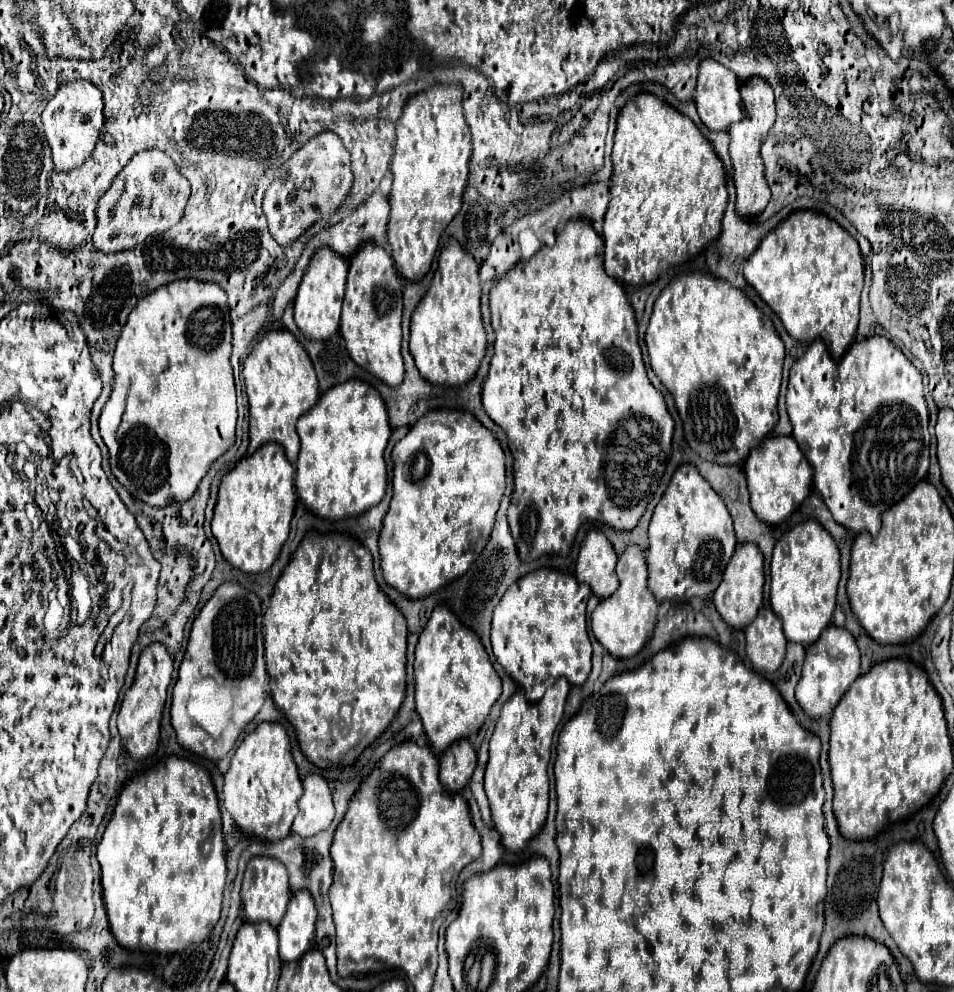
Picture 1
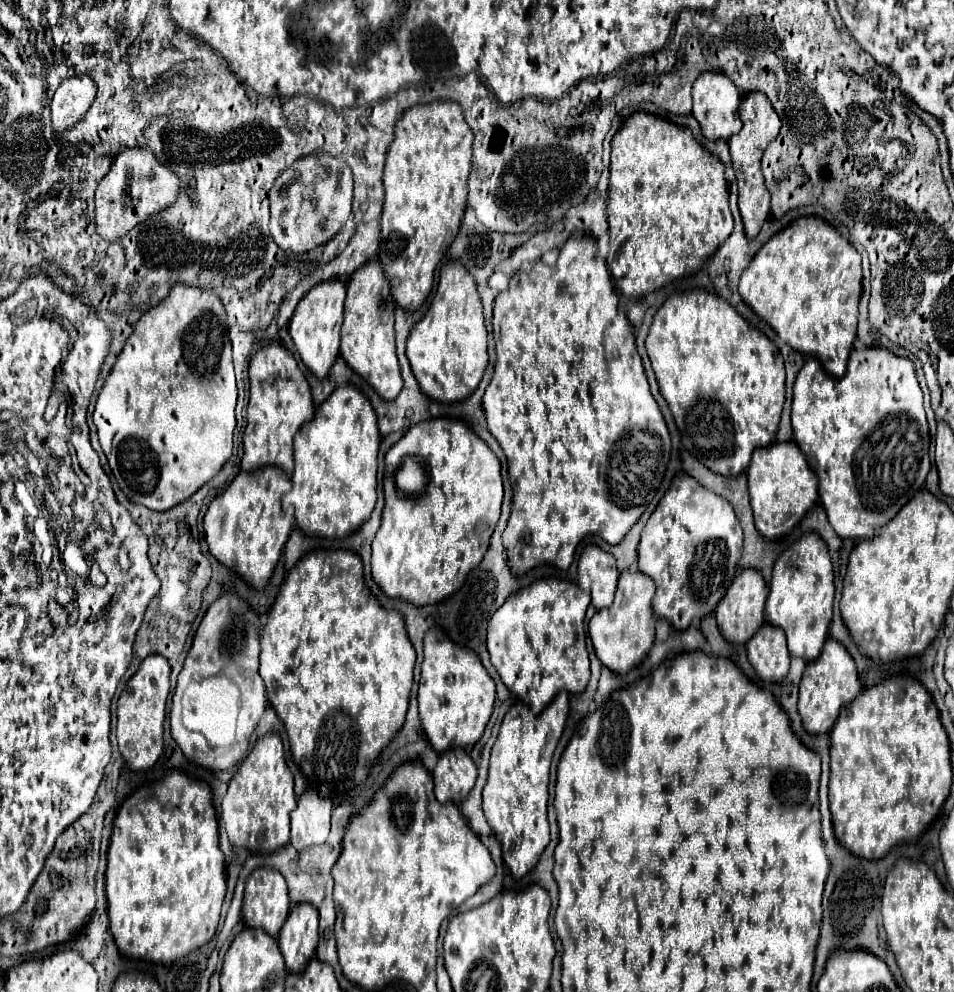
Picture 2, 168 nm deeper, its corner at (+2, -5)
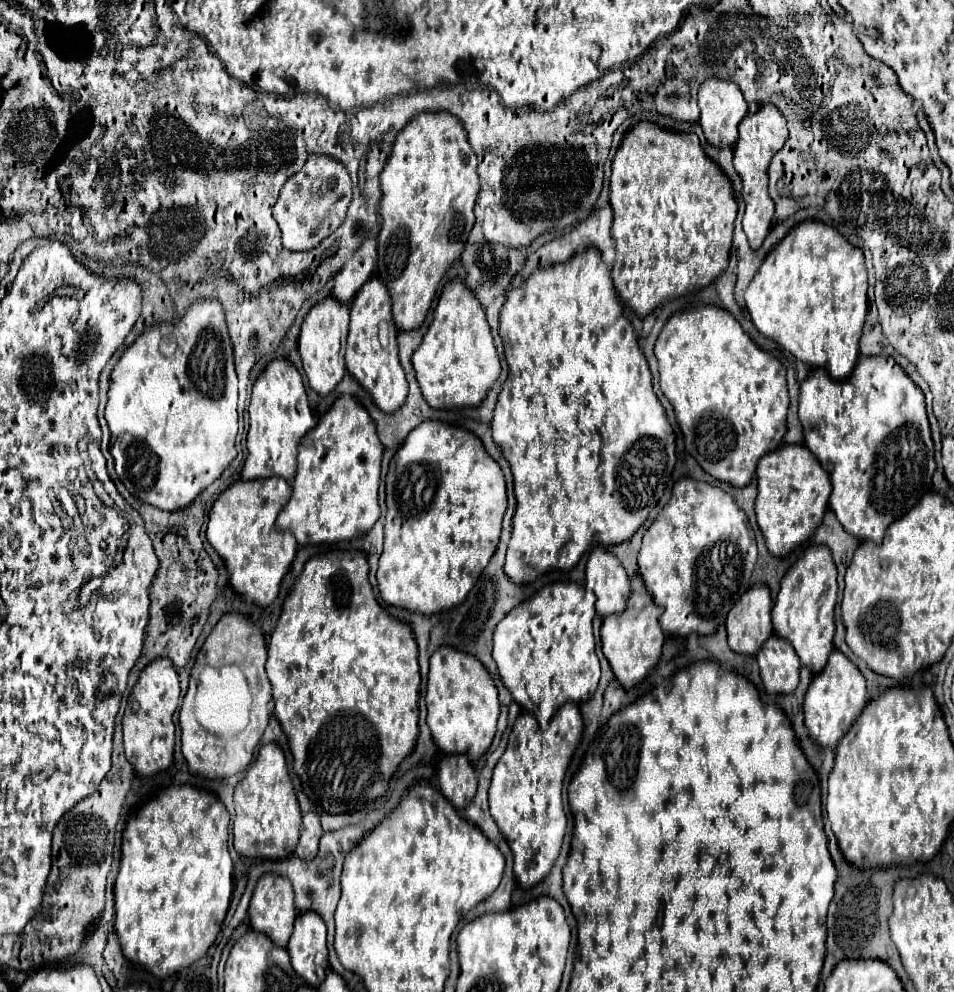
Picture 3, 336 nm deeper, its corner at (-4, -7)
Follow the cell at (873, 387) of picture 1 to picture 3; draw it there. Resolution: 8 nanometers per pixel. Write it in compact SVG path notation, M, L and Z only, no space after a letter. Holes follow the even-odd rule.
M890 355L862 357L850 379L844 381L830 379L826 371L814 369L800 385L798 419L804 429L804 445L816 455L832 479L830 509L846 533L860 541L870 539L882 543L886 527L906 515L922 495L932 491L936 463L924 393Z

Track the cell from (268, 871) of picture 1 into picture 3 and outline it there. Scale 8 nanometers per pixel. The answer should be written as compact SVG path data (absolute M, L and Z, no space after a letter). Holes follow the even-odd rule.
M276 873L262 875L256 883L248 915L254 931L266 933L278 947L286 947L296 919L290 879Z

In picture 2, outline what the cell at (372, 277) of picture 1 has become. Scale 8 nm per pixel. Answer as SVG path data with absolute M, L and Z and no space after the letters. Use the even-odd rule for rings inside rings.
M368 261L368 265L358 269L348 279L346 289L348 293L344 302L344 325L340 331L340 357L344 357L344 361L348 361L348 367L356 371L362 379L366 379L374 387L374 391L384 397L384 401L392 401L402 389L402 377L394 345L396 303L392 299L390 285L384 277L380 263Z

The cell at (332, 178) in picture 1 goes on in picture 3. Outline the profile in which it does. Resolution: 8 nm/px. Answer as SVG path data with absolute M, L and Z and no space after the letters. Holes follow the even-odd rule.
M310 155L304 167L292 175L274 205L274 219L282 231L282 245L290 251L310 251L332 235L346 219L352 201L352 181L346 167L326 155Z

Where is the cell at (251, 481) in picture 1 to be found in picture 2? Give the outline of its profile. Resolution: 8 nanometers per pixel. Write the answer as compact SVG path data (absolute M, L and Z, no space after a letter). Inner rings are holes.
M262 467L252 473L242 471L226 491L210 503L204 515L204 537L210 553L258 591L268 585L294 527L292 511L282 513L280 507L280 499L288 489L292 489L292 483L278 467Z

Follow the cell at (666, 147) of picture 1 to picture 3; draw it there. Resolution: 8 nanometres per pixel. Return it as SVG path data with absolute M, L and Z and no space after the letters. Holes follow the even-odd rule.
M640 121L638 125L634 125L628 135L622 139L622 145L618 147L618 153L614 155L612 161L612 177L610 177L610 205L614 211L614 225L612 225L612 237L616 243L616 261L612 267L612 281L614 281L614 289L618 291L620 299L632 307L636 311L636 315L644 317L648 315L652 309L656 309L658 305L666 303L668 299L680 297L688 291L696 291L702 287L708 287L724 269L728 263L728 255L730 255L730 245L732 245L732 231L734 231L734 221L736 221L736 199L734 199L734 191L732 191L732 183L726 177L726 173L712 161L706 157L706 153L700 147L700 139L694 133L672 133L666 131L662 127L658 127L656 123L648 123L648 121Z

